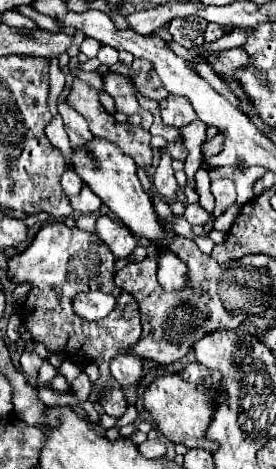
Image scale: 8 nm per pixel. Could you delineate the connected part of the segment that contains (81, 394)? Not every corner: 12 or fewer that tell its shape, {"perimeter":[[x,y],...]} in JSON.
{"perimeter":[[84,371],[72,381],[72,395],[84,403],[90,395],[90,379]]}

